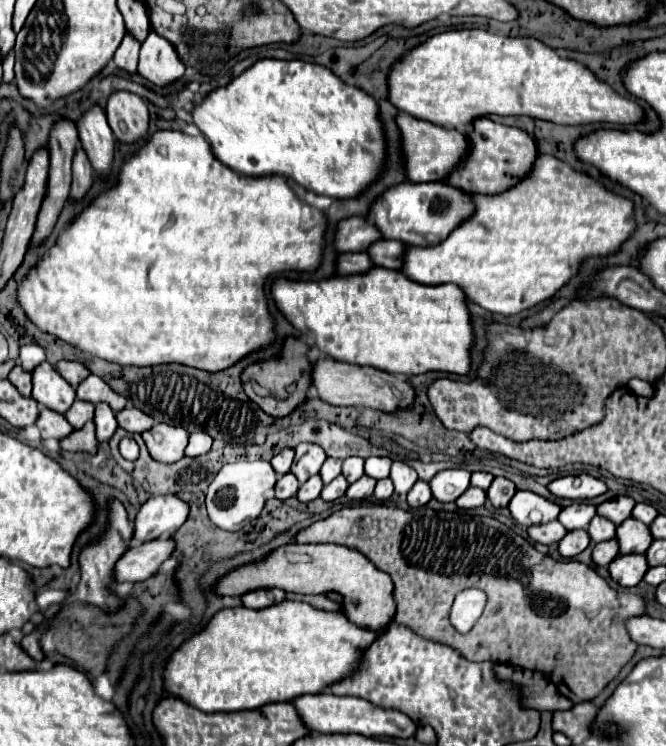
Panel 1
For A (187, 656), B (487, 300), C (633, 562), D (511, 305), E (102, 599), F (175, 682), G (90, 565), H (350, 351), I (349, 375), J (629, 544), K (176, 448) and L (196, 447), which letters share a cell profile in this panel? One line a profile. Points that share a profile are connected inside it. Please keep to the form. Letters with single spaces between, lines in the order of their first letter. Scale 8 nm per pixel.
A F
B D
C
E G
H
I
J
K
L

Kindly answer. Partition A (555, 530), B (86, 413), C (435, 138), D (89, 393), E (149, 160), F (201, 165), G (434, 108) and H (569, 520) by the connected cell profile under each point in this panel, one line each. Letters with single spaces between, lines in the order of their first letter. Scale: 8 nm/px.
A
B
C
D
E F
G
H

